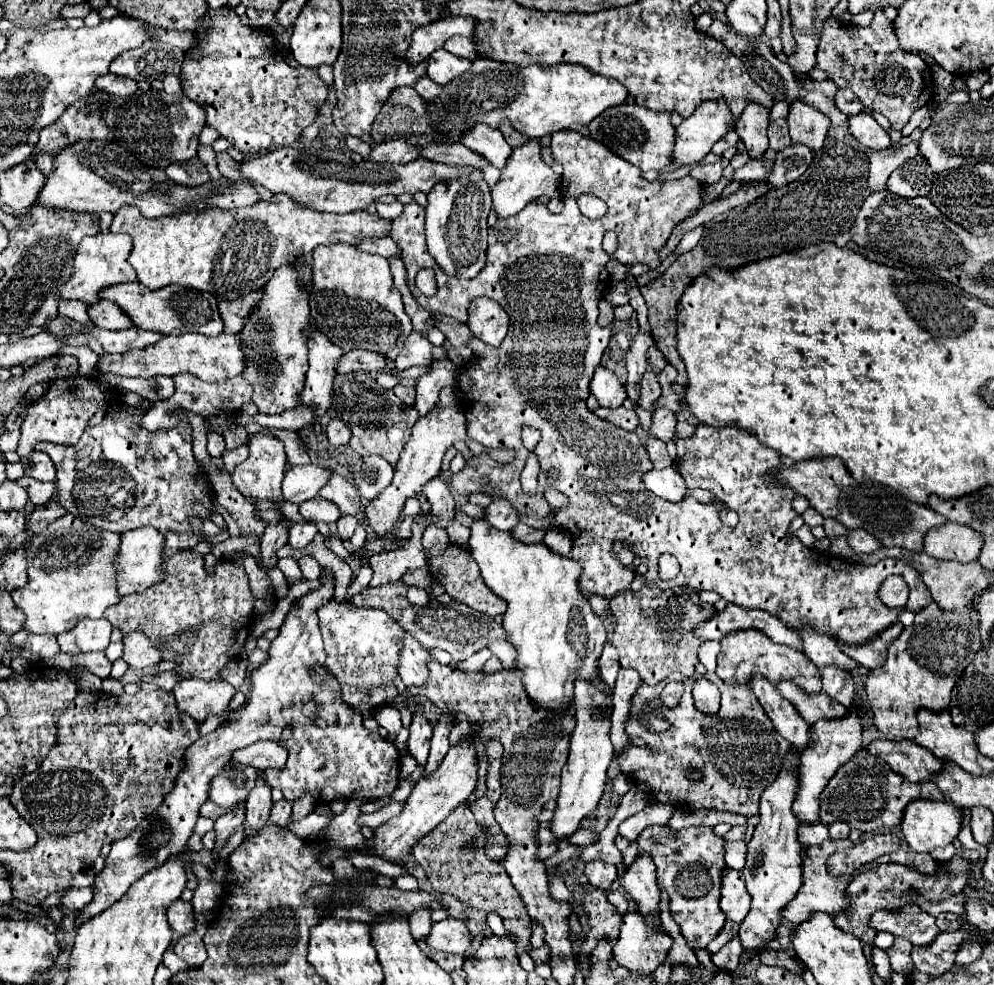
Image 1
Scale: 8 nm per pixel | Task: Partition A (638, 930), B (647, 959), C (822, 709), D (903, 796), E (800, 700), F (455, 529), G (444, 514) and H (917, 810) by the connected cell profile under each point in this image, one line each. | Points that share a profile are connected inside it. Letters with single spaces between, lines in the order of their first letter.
A B
C E
D
F
G
H

